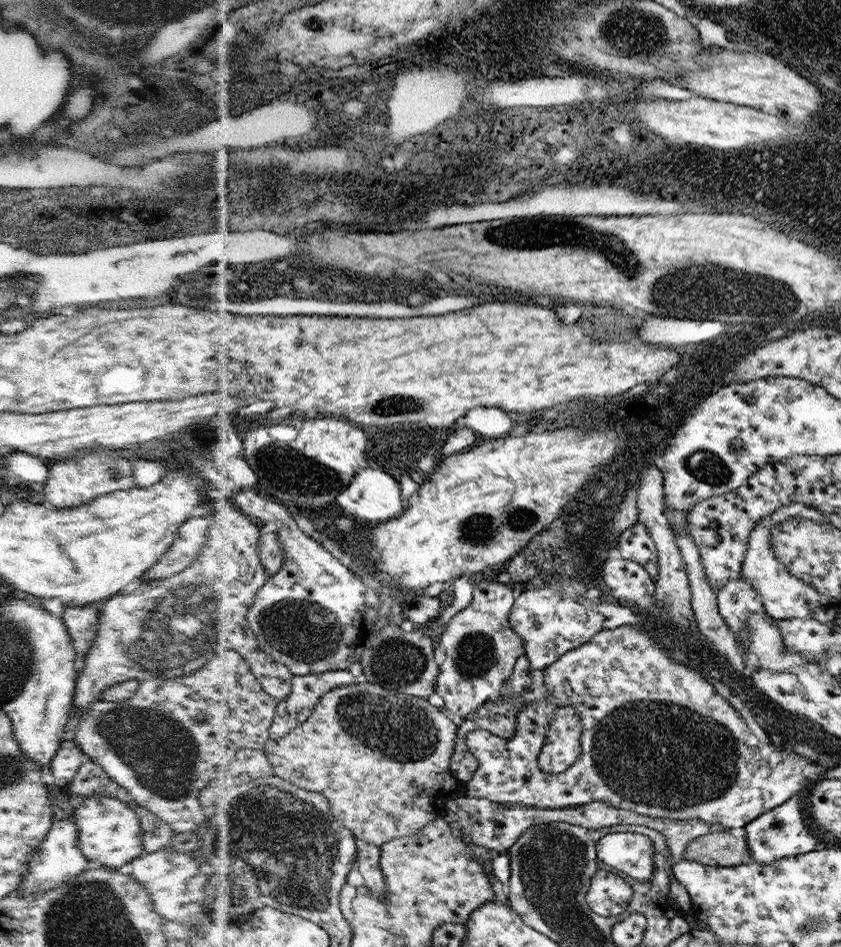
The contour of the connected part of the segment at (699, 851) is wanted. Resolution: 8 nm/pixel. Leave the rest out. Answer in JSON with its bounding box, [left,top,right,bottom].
[683,831,753,867]

